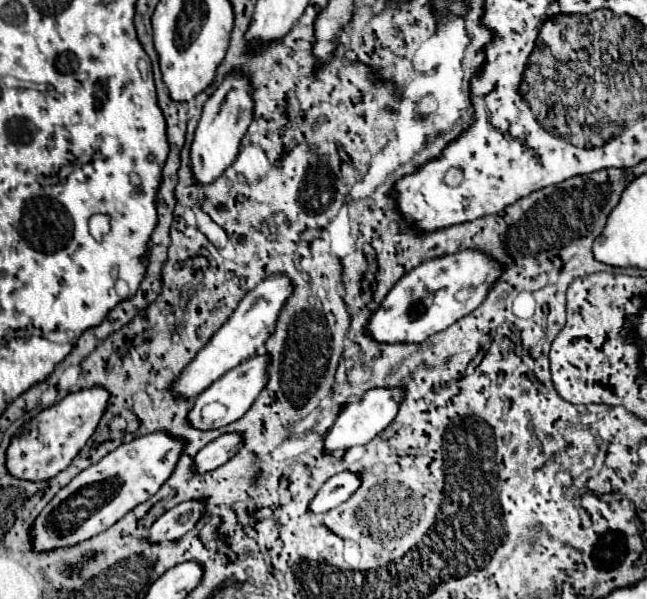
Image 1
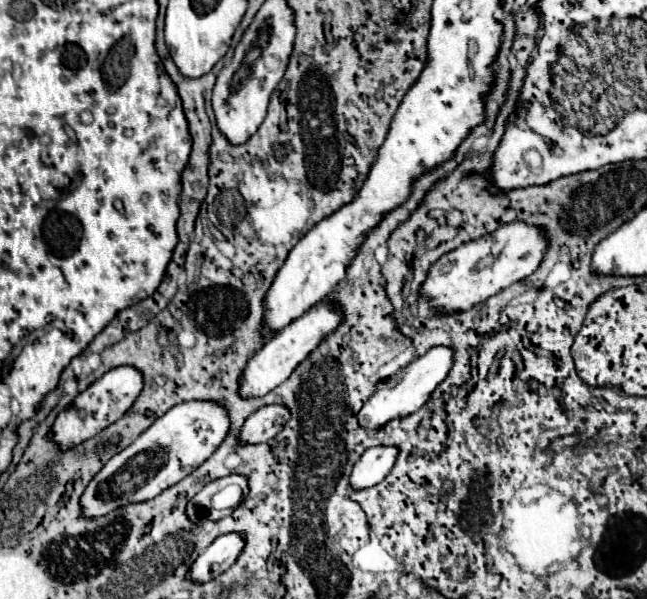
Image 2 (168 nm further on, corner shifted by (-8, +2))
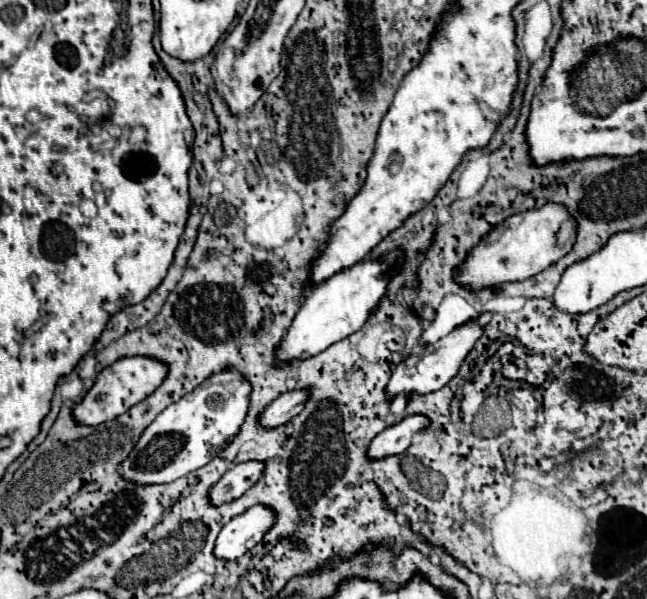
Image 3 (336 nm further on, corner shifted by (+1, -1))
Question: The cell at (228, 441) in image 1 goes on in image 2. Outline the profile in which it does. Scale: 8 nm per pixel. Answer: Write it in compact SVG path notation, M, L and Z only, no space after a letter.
M265 405L257 409L243 425L239 439L243 443L265 443L273 439L289 421L289 409L285 405Z

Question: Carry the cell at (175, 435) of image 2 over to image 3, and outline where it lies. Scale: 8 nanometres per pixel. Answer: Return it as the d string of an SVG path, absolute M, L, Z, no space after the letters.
M224 370L212 374L196 390L182 396L178 402L162 410L154 422L142 432L138 444L120 464L120 476L138 486L168 484L182 478L204 464L208 464L220 450L224 450L240 430L248 408L250 384L236 374Z

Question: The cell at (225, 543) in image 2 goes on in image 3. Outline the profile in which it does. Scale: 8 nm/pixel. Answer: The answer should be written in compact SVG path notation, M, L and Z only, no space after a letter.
M252 506L244 514L232 518L216 538L214 556L218 560L236 560L252 546L256 546L268 528L274 524L272 510Z

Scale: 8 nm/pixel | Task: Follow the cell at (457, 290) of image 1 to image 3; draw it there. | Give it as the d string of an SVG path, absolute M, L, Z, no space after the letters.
M548 204L540 210L526 210L522 214L514 214L494 226L486 238L482 238L466 260L454 270L454 282L470 292L478 292L504 282L520 282L536 276L556 260L560 260L574 242L576 222L568 218L564 206Z

